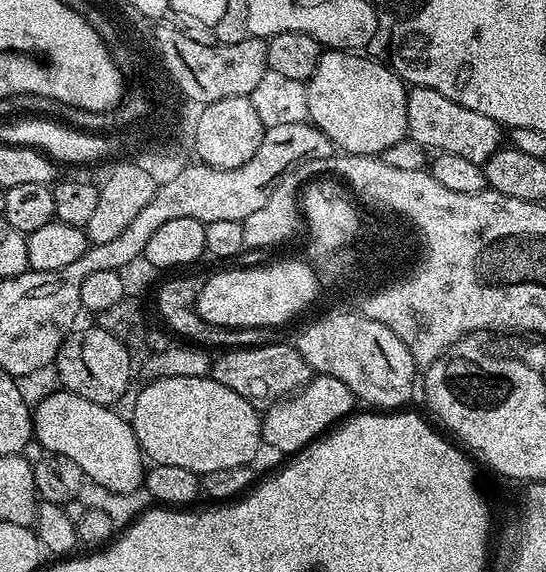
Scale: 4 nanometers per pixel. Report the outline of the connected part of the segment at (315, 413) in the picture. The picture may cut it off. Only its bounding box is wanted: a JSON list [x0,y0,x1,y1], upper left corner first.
[261,374,357,456]

